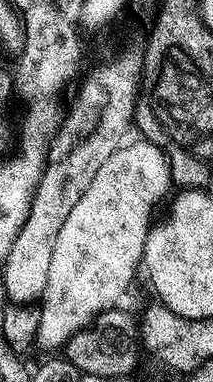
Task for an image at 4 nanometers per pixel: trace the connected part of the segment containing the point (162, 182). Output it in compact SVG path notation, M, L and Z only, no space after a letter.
M136 140L132 145L124 144L98 168L97 175L57 234L45 291L39 300L38 320L42 332L53 329L55 334L68 337L94 321L99 313L116 308L133 281L135 268L140 268L147 234L153 225L151 208L166 195L167 188L172 188L173 182L162 150L147 140Z

